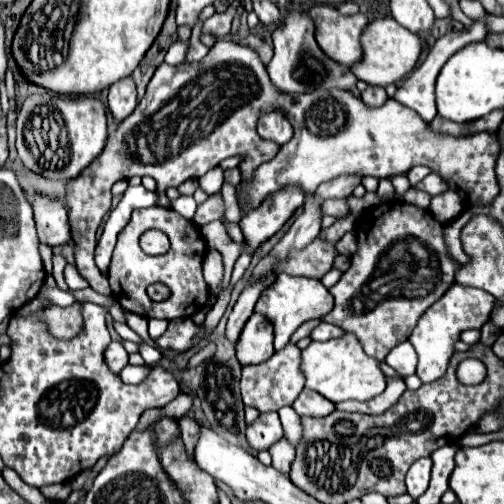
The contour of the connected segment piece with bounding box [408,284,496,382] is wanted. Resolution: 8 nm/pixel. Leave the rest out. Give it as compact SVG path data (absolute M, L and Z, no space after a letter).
M454 284L432 308L428 308L428 312L424 312L424 316L418 320L416 328L412 330L408 338L408 342L414 346L418 354L416 374L422 382L432 382L444 376L448 368L448 360L454 354L454 342L460 340L460 332L468 328L480 330L488 322L488 314L492 312L494 304L496 304L496 298L492 294L480 288L468 288L468 286Z

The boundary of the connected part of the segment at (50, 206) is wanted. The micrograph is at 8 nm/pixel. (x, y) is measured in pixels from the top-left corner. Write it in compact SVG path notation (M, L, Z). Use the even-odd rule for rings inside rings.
M36 194L32 202L32 210L34 210L34 222L40 242L48 246L58 246L72 238L68 212L60 200L52 200L52 196Z

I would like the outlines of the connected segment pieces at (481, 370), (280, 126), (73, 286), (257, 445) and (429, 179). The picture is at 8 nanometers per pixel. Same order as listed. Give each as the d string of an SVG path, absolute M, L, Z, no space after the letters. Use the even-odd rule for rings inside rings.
M467 358L458 364L456 372L458 372L456 376L462 384L474 386L474 384L480 384L485 379L487 370L480 360Z
M270 112L260 116L258 120L258 134L266 140L272 140L276 144L286 144L292 138L292 124L288 118L280 112Z
M68 264L64 270L66 270L64 272L64 276L66 276L64 280L66 280L66 284L68 284L70 290L78 290L78 288L86 288L88 286L88 282L78 274L78 270L76 270L74 264Z
M264 412L260 414L248 428L246 438L254 450L268 450L274 442L282 438L282 424L276 412Z
M430 172L430 174L428 174L428 176L418 184L418 188L424 190L424 192L428 192L428 194L432 194L432 196L442 194L442 192L448 190L448 186L444 184L444 180L442 180L440 176L436 176L434 172Z

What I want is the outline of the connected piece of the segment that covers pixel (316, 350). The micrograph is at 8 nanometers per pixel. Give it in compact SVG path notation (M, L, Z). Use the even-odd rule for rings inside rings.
M344 334L342 338L328 342L312 342L302 350L302 372L306 376L306 388L322 394L332 402L342 400L370 400L384 392L386 376L380 370L380 362L364 354L360 342L354 334Z

